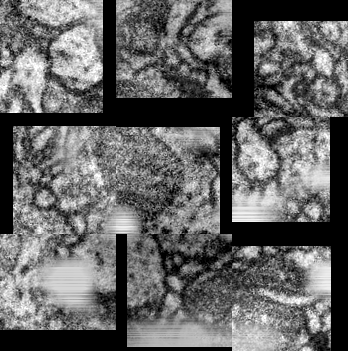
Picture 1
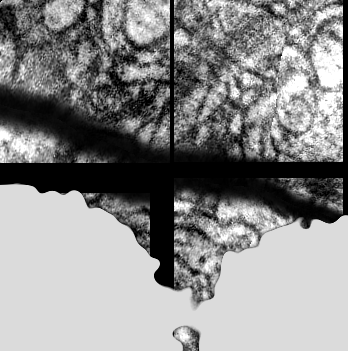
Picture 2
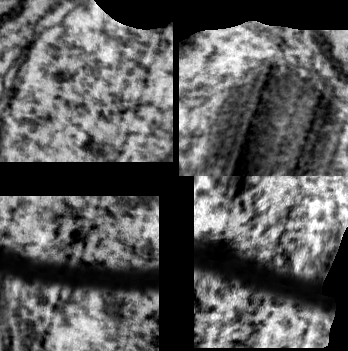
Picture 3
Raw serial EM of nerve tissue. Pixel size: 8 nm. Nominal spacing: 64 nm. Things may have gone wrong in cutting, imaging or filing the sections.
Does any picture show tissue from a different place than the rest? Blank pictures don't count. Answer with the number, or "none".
3

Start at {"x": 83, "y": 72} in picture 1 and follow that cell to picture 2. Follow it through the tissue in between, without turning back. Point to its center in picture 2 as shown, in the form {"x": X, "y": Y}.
{"x": 149, "y": 15}

